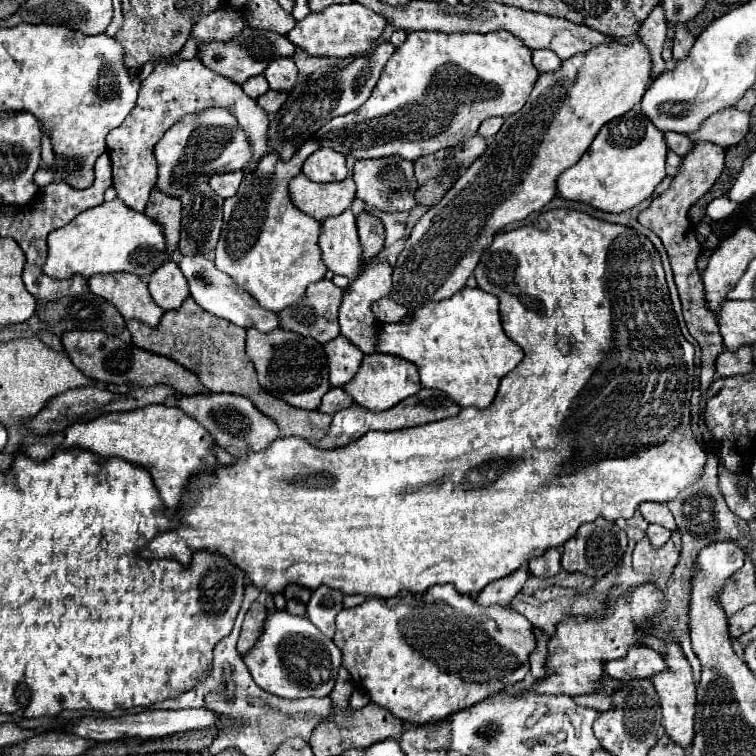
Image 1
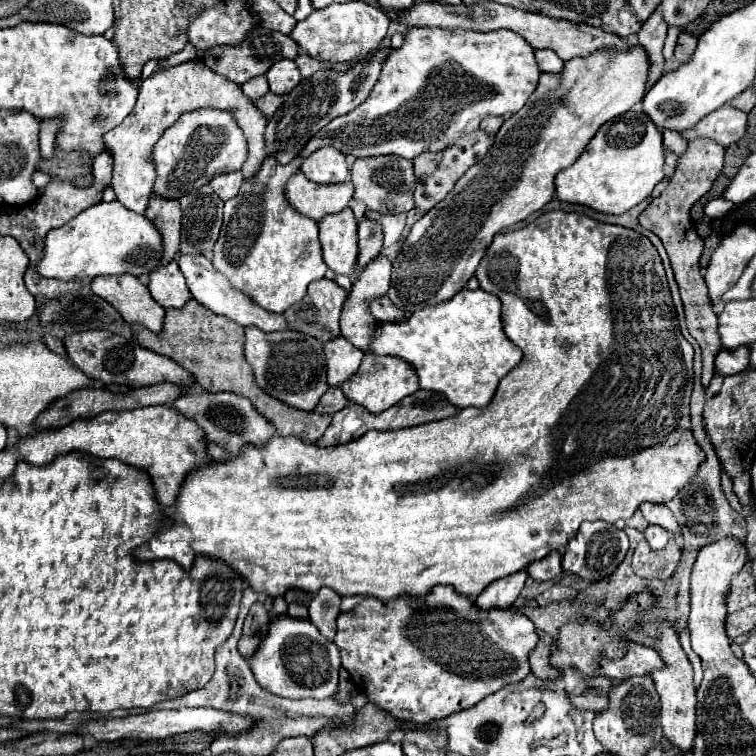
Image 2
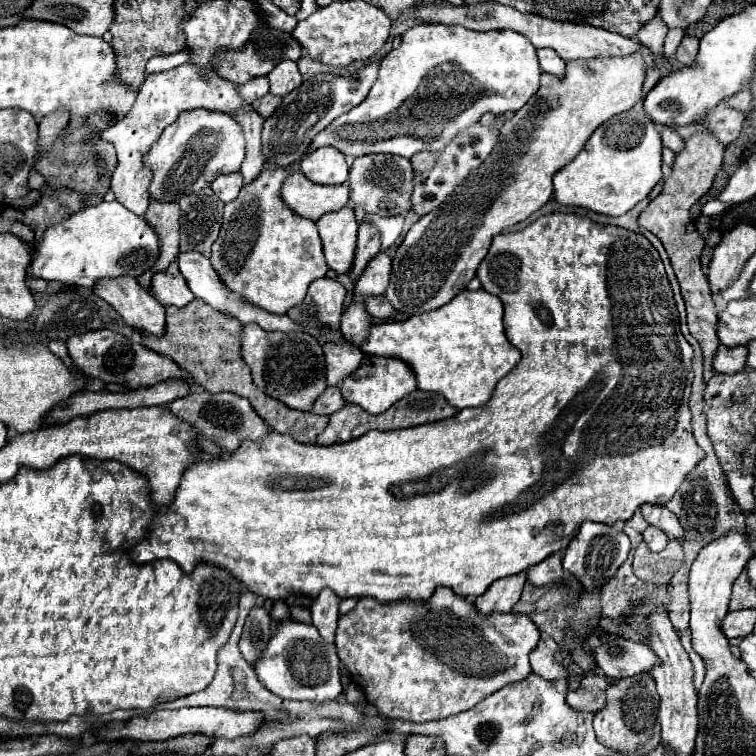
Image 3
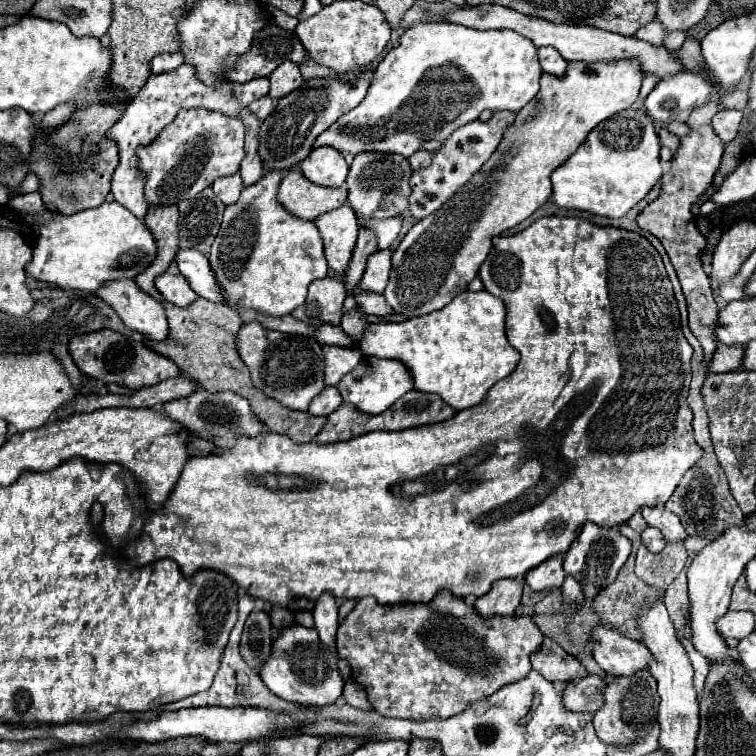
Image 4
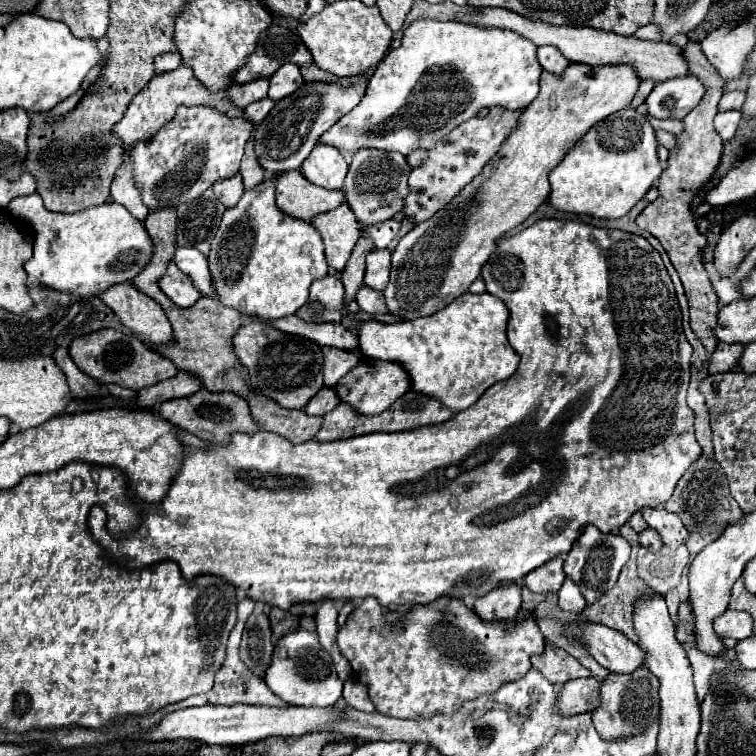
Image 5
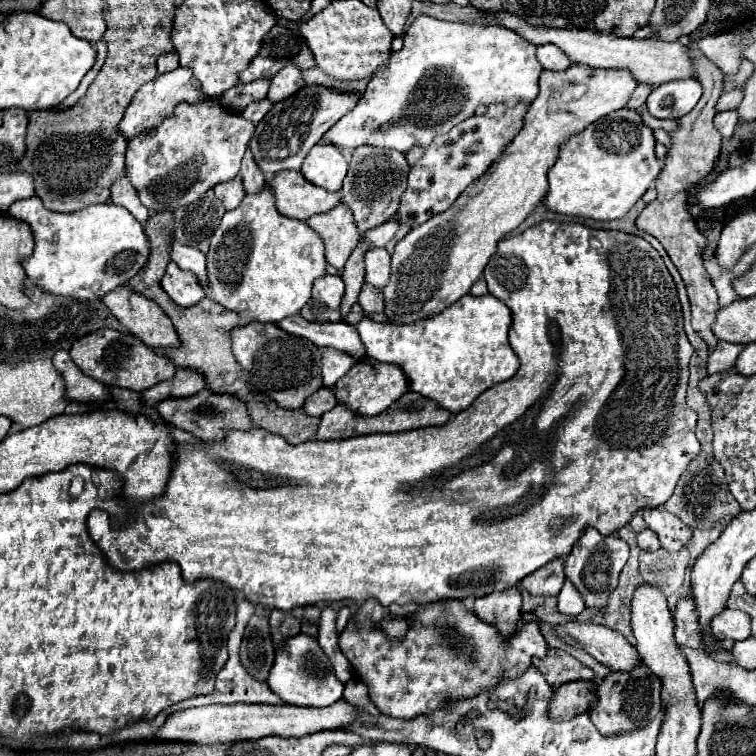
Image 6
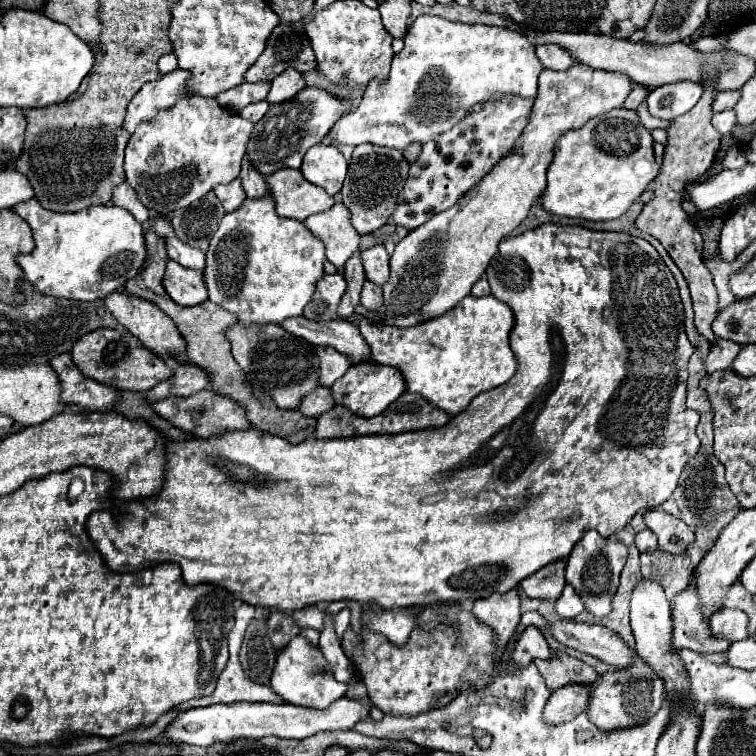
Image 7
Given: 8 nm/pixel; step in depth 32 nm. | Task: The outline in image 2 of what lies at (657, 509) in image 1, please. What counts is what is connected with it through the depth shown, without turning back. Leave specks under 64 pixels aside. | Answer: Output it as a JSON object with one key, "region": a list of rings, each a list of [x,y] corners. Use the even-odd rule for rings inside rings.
{"region":[[[640,504],[640,512],[648,524],[658,524],[658,526],[666,528],[670,534],[680,532],[676,518],[672,516],[672,512],[668,510],[666,504]]]}

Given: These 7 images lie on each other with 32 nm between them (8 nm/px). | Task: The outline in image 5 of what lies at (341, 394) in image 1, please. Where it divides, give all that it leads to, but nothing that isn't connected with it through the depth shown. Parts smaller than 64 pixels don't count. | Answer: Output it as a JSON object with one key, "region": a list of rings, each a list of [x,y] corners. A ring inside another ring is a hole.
{"region":[[[322,388],[322,390],[308,402],[306,412],[308,412],[310,416],[324,416],[326,412],[332,412],[338,404],[340,404],[338,392],[336,392],[334,388]]]}

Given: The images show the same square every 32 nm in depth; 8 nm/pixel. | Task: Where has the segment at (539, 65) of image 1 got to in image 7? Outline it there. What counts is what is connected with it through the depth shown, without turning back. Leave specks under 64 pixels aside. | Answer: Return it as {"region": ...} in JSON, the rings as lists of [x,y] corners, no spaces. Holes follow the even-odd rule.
{"region":[[[556,44],[536,46],[536,56],[542,62],[542,66],[548,70],[568,70],[574,64],[572,56]]]}

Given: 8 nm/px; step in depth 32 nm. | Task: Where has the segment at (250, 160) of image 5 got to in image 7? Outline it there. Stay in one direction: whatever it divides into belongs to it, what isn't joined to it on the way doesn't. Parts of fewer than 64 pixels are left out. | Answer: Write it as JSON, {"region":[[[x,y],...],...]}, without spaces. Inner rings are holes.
{"region":[[[244,156],[244,160],[242,160],[240,180],[242,180],[242,188],[244,188],[246,196],[254,198],[254,196],[262,196],[262,194],[268,192],[264,176],[256,170],[256,166],[252,166],[252,162],[250,162],[248,156]]]}

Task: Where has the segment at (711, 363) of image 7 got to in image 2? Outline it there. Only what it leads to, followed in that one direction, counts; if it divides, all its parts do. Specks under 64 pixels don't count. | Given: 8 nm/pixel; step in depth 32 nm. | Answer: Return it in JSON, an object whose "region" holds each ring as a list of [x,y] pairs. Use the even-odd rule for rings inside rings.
{"region":[[[740,346],[736,350],[722,348],[722,352],[716,356],[714,364],[716,364],[716,372],[720,376],[740,374],[750,368],[750,348],[748,346]]]}

